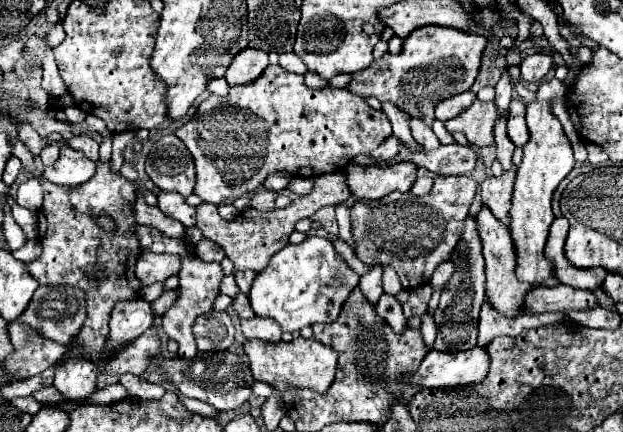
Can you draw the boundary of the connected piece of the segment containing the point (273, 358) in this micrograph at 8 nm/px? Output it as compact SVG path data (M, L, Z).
M299 336L299 338L293 338L291 342L281 340L275 344L267 344L267 340L245 340L243 350L249 358L249 368L253 372L253 378L259 382L267 382L281 392L285 392L293 386L325 392L335 378L337 352L329 346L319 344L313 338L307 340L307 338Z

